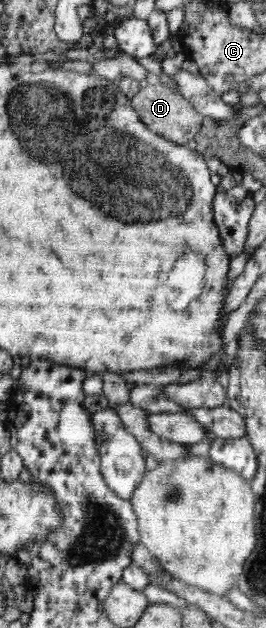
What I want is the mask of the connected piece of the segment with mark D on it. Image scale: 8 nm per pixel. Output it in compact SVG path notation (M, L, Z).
M158 83L158 85L148 84L141 87L139 91L132 97L132 107L136 110L138 117L148 129L152 129L154 133L158 133L164 139L172 139L174 143L184 145L186 141L190 141L194 135L200 131L204 116L196 111L196 108L178 90L172 89Z

